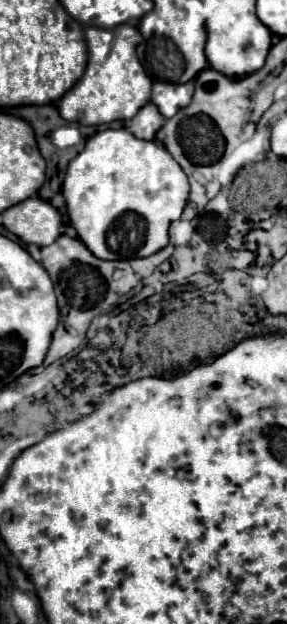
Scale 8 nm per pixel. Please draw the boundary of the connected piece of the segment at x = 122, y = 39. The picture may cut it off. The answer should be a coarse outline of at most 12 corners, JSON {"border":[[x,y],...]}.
{"border":[[129,24],[87,28],[87,70],[59,100],[81,126],[129,120],[151,80]]}

